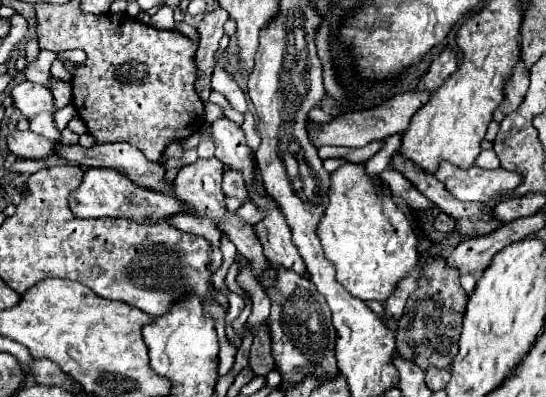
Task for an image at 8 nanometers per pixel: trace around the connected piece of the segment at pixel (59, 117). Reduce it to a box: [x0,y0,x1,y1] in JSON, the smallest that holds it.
[54,104,74,131]

